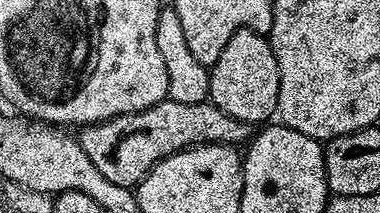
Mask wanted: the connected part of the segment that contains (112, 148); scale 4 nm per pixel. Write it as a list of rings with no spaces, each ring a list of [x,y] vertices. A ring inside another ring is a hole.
[[[166,98],[144,111],[118,115],[103,123],[88,123],[78,132],[77,138],[89,161],[97,165],[104,177],[109,177],[113,185],[134,189],[152,167],[173,153],[199,147],[202,143],[243,145],[252,135],[252,124],[229,117],[229,113],[213,102],[184,105],[182,101]]]

